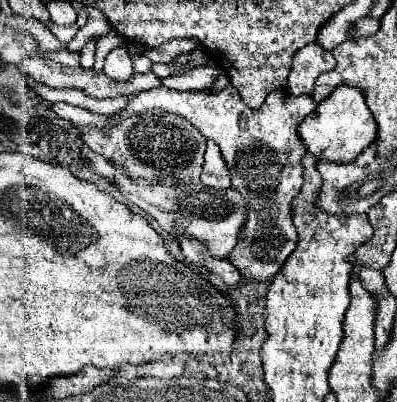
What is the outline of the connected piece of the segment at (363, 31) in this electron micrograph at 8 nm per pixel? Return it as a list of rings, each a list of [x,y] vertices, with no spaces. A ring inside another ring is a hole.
[[[362,18],[360,22],[358,22],[358,32],[356,32],[356,36],[372,36],[372,34],[376,34],[378,32],[378,22],[380,22],[380,18]]]

